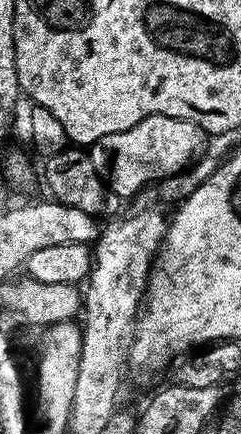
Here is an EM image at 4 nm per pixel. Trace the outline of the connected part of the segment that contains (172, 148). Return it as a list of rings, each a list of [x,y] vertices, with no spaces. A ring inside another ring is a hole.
[[[154,115],[145,117],[145,121],[133,125],[133,129],[101,137],[90,144],[89,154],[96,176],[109,184],[113,193],[125,201],[131,201],[146,183],[155,183],[158,179],[166,181],[186,171],[204,154],[203,146],[207,142],[209,136],[199,128],[199,124],[177,117]]]

